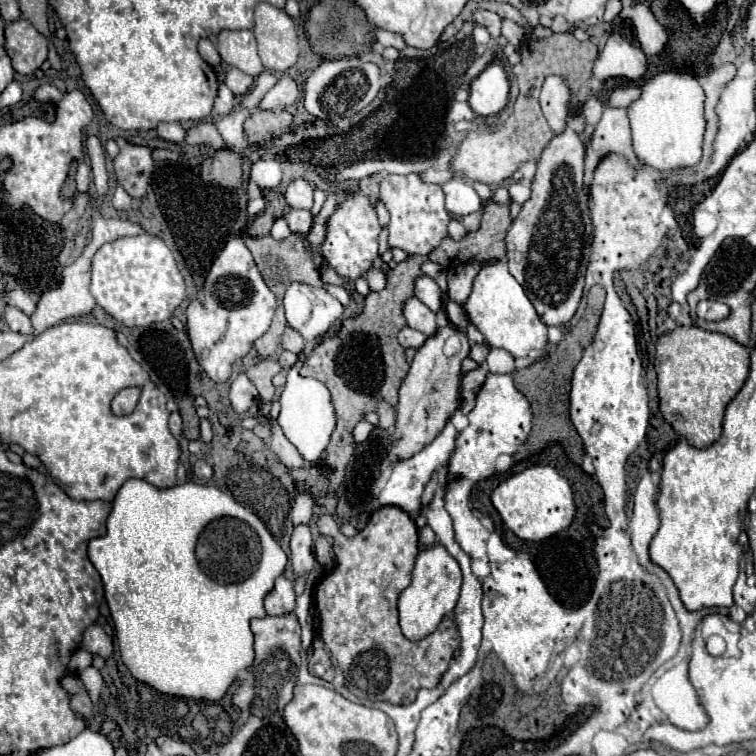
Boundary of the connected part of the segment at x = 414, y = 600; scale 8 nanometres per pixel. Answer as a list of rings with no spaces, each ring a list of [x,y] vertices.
[[[442,545],[422,549],[416,559],[416,567],[412,571],[412,583],[400,593],[398,599],[400,629],[406,635],[406,639],[418,641],[434,633],[442,617],[456,607],[460,597],[460,587],[462,587],[462,573],[456,559],[448,555],[448,551]]]

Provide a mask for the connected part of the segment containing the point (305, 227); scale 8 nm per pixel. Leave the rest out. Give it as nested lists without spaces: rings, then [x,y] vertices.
[[[292,209],[290,213],[284,215],[284,219],[286,219],[288,227],[290,227],[294,233],[306,235],[306,233],[310,231],[310,227],[312,227],[314,215],[312,215],[310,211],[296,211],[296,209]]]

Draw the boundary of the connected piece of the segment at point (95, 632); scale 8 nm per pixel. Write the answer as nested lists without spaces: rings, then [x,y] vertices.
[[[90,625],[84,631],[80,649],[86,649],[92,655],[100,655],[100,657],[108,659],[112,655],[112,638],[106,635],[106,632],[100,625]]]

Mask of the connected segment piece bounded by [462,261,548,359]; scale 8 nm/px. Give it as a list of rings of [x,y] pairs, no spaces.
[[[492,261],[482,265],[474,279],[472,293],[462,307],[466,309],[470,323],[484,333],[488,345],[502,347],[510,351],[516,359],[528,357],[530,351],[540,351],[548,343],[546,325],[536,315],[536,309],[526,297],[520,283],[510,275],[506,261]]]

